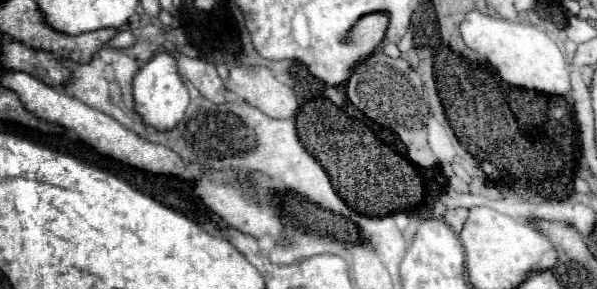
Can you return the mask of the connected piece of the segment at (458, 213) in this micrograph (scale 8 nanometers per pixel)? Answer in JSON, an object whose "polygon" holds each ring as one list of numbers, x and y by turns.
{"polygon":[[467,208,447,210,447,214,445,214,445,222,447,222,455,232,461,232,461,228,463,228,467,216,469,216,469,210,467,210]]}

